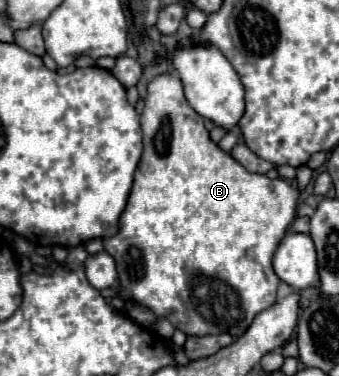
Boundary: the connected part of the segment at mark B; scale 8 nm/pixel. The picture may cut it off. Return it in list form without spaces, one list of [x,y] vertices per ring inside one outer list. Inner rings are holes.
[[[170,73],[156,75],[148,85],[148,95],[146,95],[144,103],[146,105],[140,115],[144,153],[142,153],[142,159],[140,159],[138,169],[134,173],[134,185],[130,189],[128,201],[126,201],[126,209],[122,211],[120,221],[118,221],[120,233],[116,233],[112,237],[104,237],[102,239],[104,249],[114,257],[114,261],[118,265],[116,267],[118,281],[132,295],[132,299],[136,299],[140,305],[152,309],[158,317],[168,317],[176,329],[182,329],[186,335],[198,335],[198,337],[220,335],[220,333],[230,333],[232,337],[240,337],[246,333],[246,329],[250,327],[254,317],[262,309],[274,305],[274,301],[276,301],[280,279],[272,269],[272,255],[274,255],[276,247],[280,245],[280,241],[284,239],[284,233],[296,215],[296,203],[298,203],[300,193],[298,193],[298,189],[288,185],[284,179],[268,179],[266,175],[258,175],[258,173],[250,173],[250,171],[242,169],[242,165],[238,165],[238,161],[234,161],[228,153],[220,151],[218,145],[210,141],[210,135],[204,129],[204,119],[198,117],[198,113],[194,113],[194,109],[184,99],[182,81],[176,75],[170,75]]]

